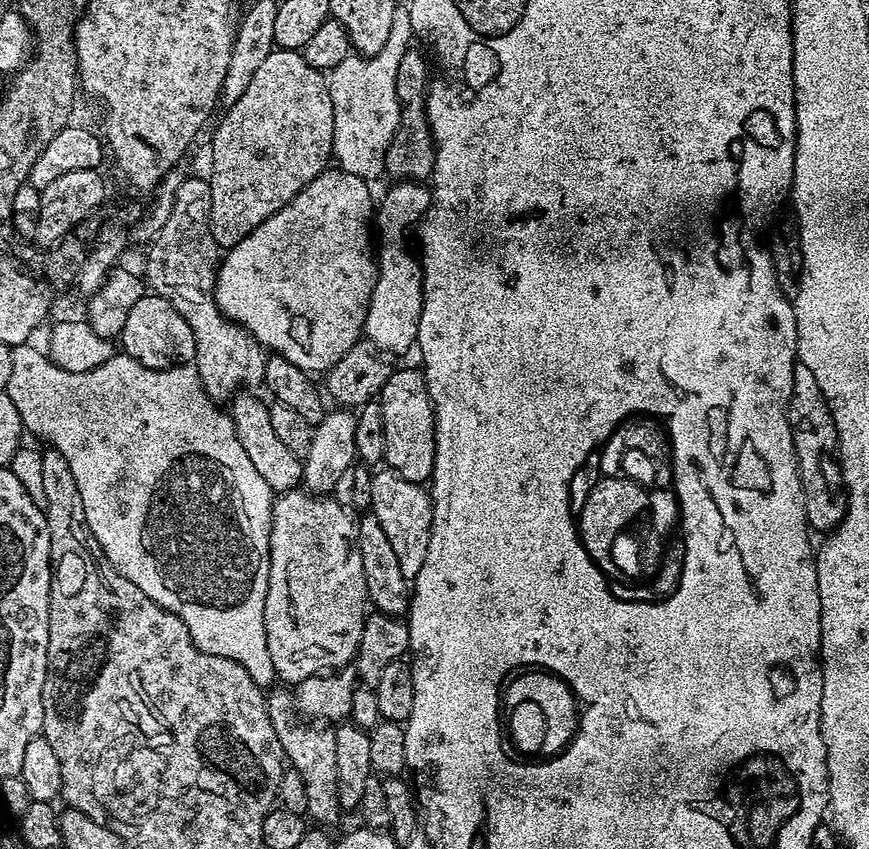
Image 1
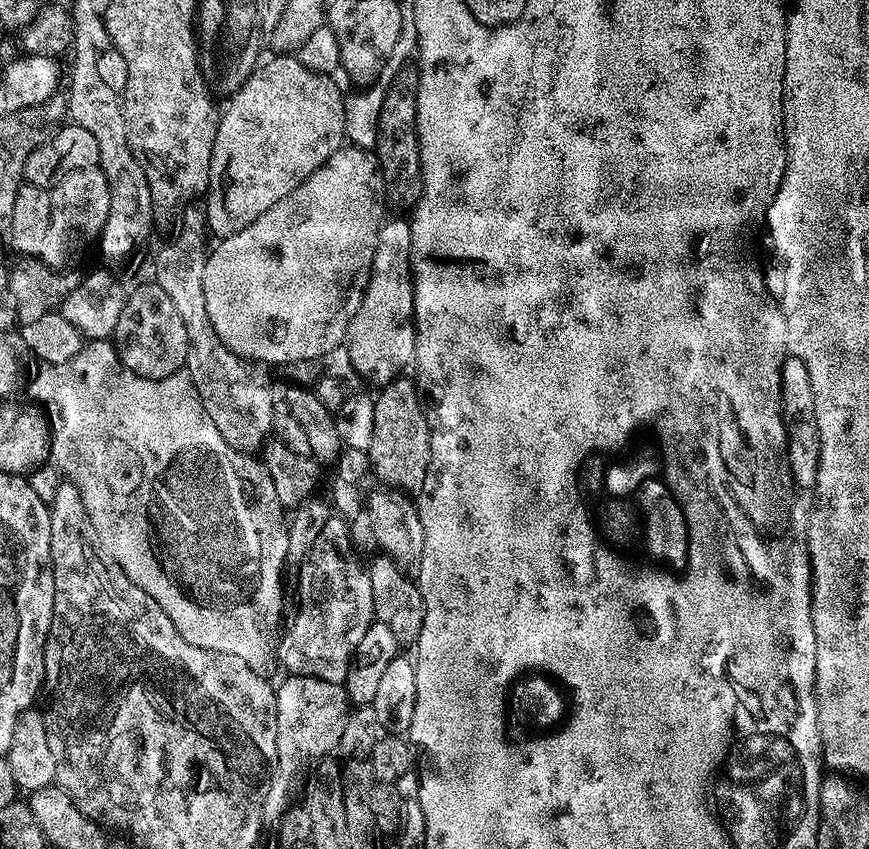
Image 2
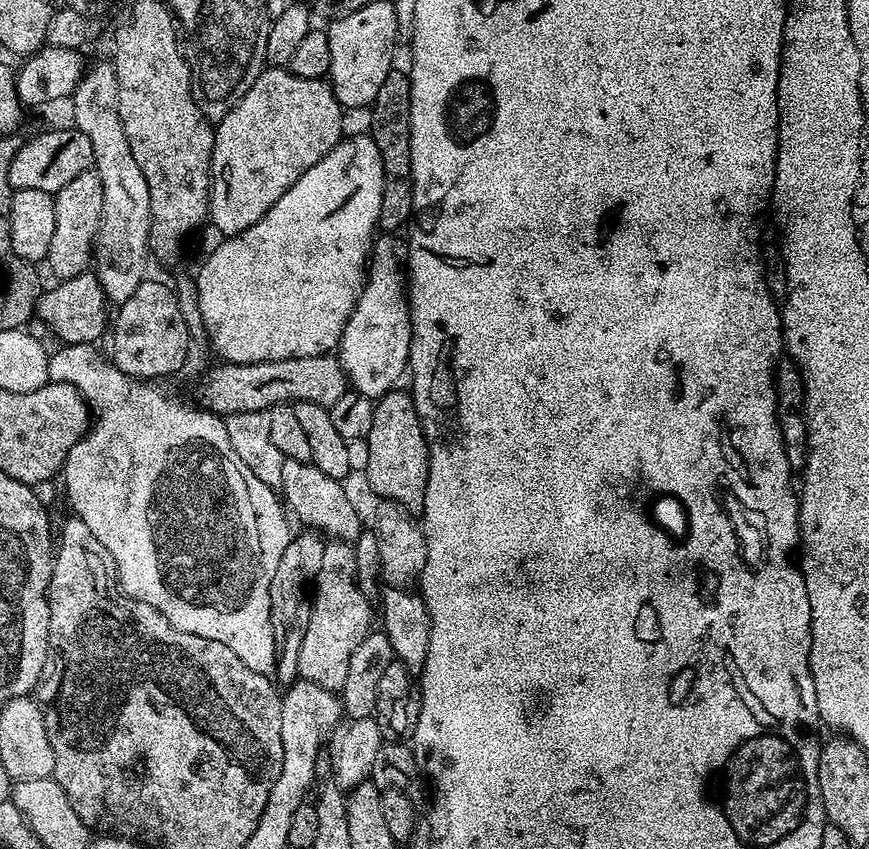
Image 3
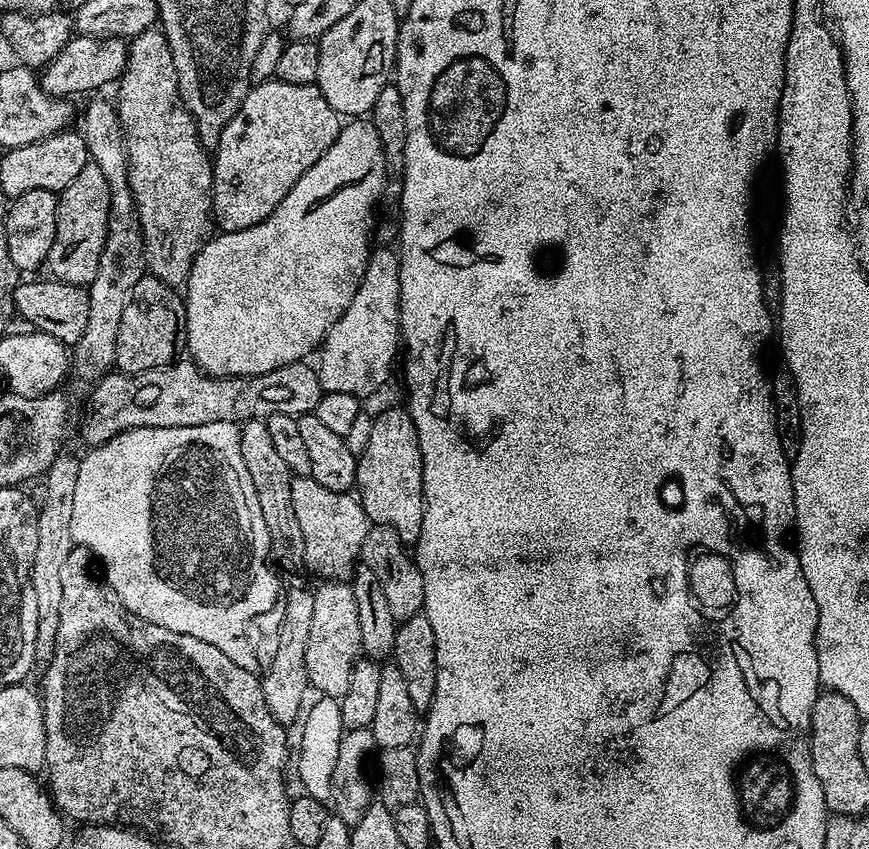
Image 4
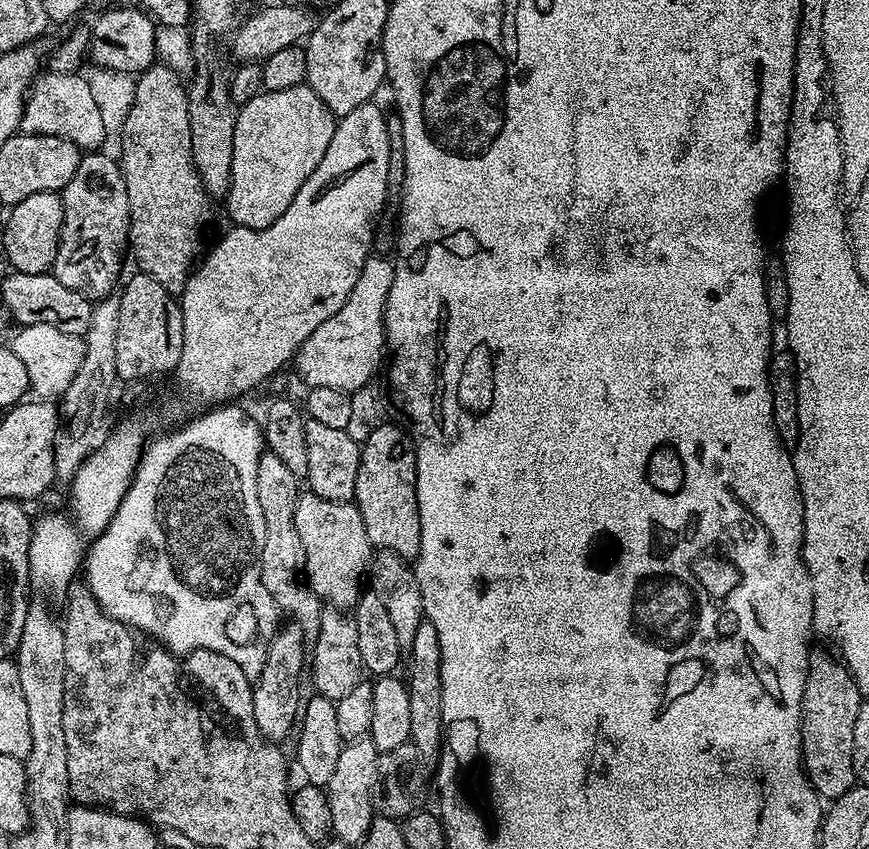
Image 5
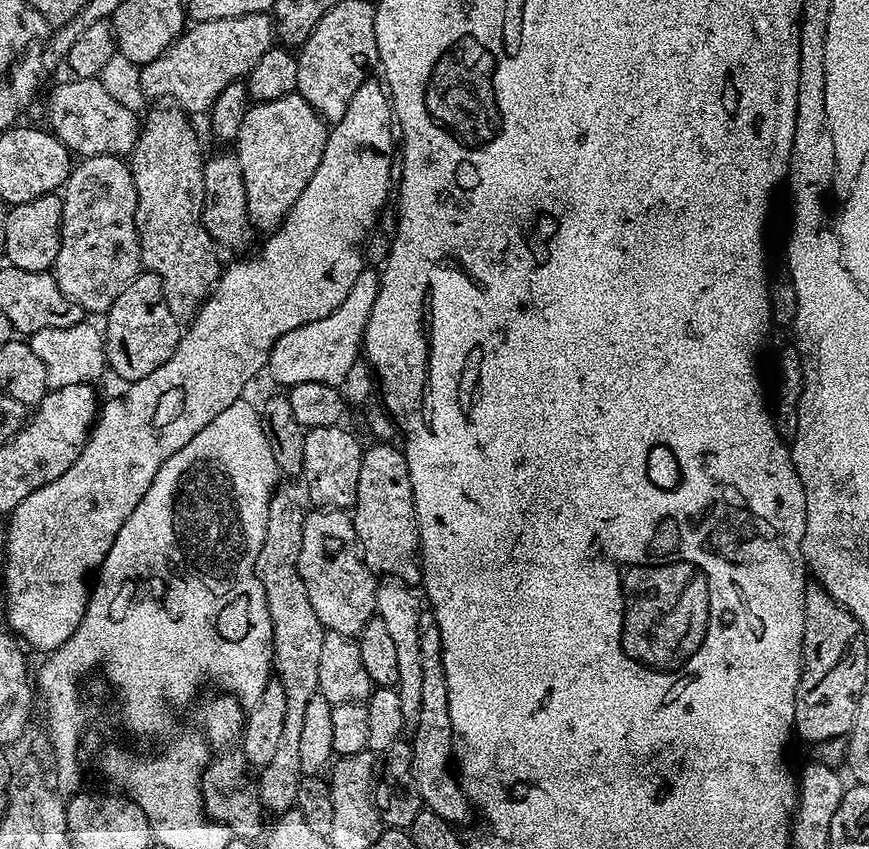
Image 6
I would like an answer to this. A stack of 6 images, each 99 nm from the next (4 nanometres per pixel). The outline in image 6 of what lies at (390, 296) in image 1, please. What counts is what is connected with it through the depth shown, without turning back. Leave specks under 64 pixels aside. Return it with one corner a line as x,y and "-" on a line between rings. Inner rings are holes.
360,272
358,278
354,278
350,294
346,294
346,302
342,302
342,306
338,306
334,314
326,314
326,318
318,318
318,322
298,326
298,330
290,330
282,338
278,338
278,342
274,342
268,359
267,375
272,375
283,386
302,382
339,386
356,360
361,359
364,331
368,325
370,310
374,310
374,298
378,298
379,293
380,272

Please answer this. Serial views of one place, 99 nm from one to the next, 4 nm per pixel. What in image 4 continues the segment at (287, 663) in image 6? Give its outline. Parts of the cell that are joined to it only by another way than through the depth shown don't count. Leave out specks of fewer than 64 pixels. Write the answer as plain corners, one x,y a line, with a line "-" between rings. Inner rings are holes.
247,421
240,429
240,441
246,470
250,470
250,478
258,494
258,506
262,506
262,518
266,521
266,528
270,530
271,559
284,568
301,567
304,564
304,543
302,529
299,528
298,518
294,515
294,502
290,498
294,479
292,472
278,455
278,449
274,446
274,441
270,439
270,430
265,421

